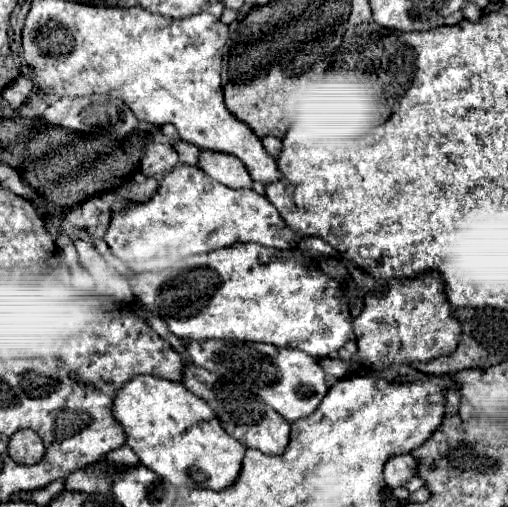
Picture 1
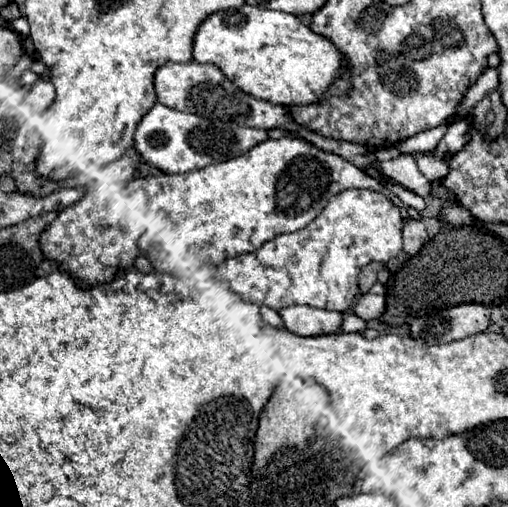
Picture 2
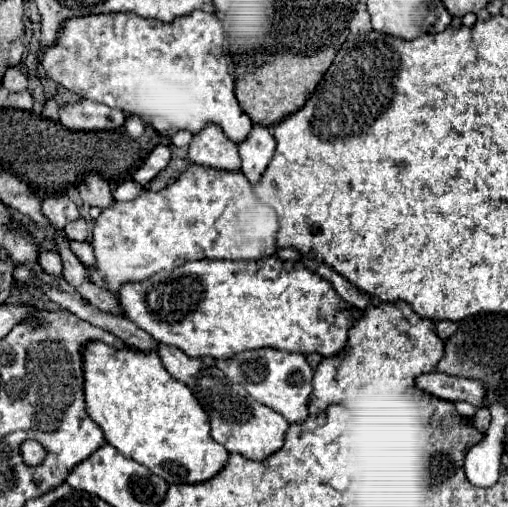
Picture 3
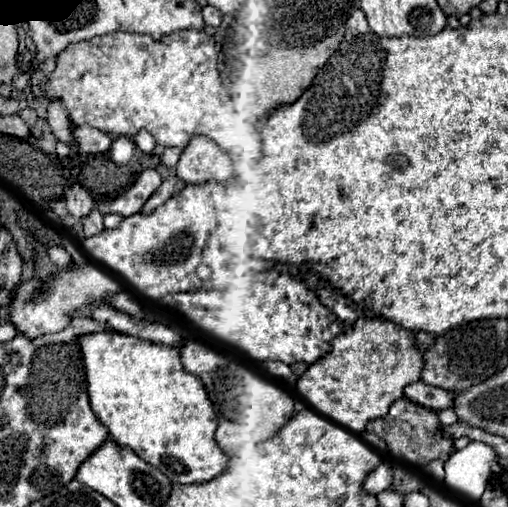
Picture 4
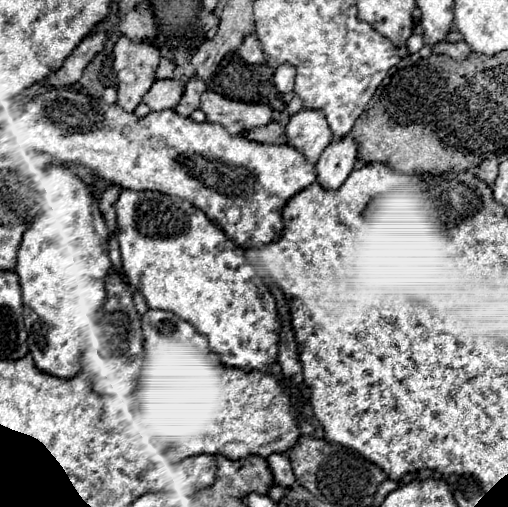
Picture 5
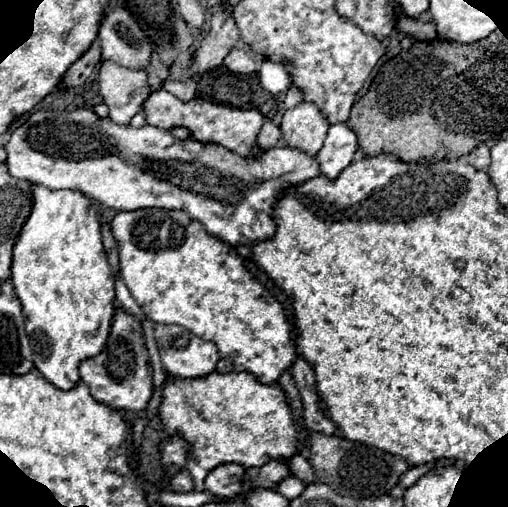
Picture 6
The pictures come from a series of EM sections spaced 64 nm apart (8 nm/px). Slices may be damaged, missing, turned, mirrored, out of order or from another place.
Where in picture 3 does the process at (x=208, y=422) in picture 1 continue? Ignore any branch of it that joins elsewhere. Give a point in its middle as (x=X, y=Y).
(x=151, y=418)

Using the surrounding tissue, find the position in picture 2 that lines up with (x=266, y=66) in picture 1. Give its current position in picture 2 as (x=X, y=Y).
(x=314, y=438)

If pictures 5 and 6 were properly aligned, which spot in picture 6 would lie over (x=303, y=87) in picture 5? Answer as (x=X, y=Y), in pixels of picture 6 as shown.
(x=291, y=89)

